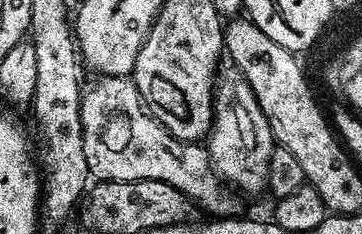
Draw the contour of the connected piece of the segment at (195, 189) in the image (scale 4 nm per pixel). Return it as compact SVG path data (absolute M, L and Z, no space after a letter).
M101 76L93 87L81 95L81 127L83 128L83 156L87 156L87 168L94 179L102 182L134 182L135 180L163 180L171 188L179 188L194 203L206 210L206 215L228 218L236 215L242 199L223 181L213 168L208 149L197 142L185 142L149 113L141 100L137 85L129 76Z

